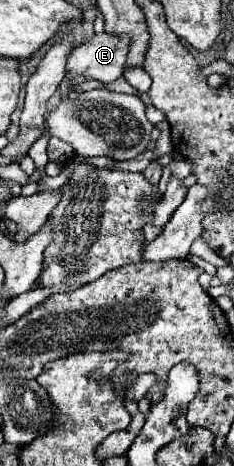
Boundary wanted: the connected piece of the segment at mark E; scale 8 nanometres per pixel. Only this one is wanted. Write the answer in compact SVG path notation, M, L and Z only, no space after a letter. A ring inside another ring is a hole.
M95 33L87 43L77 45L67 59L67 79L89 77L113 83L123 75L129 53L129 35Z

